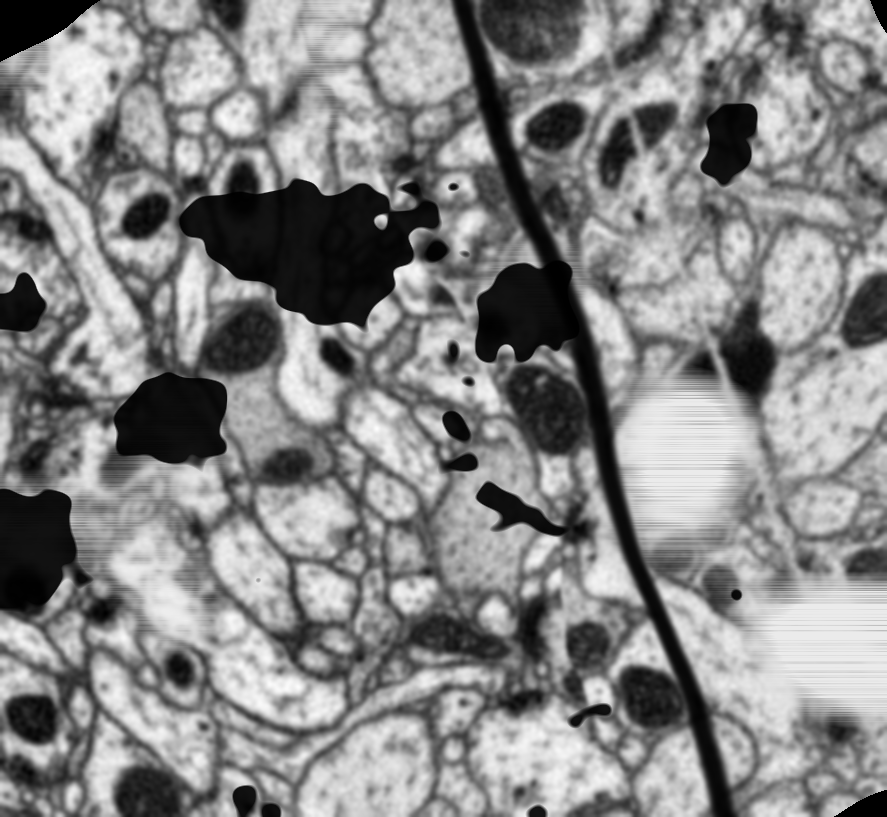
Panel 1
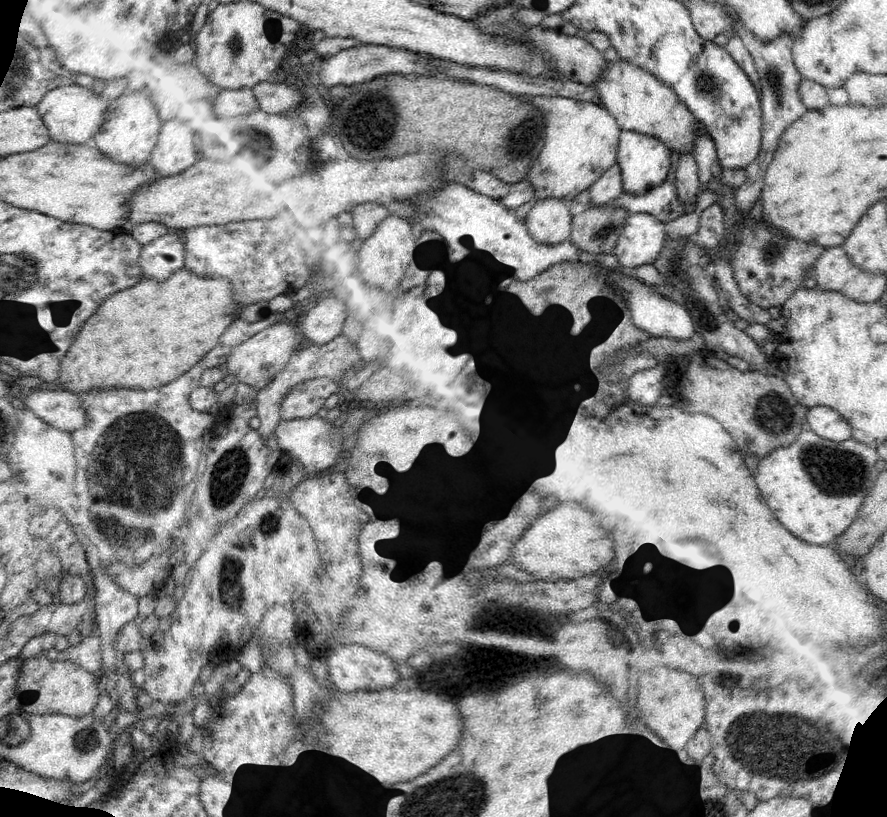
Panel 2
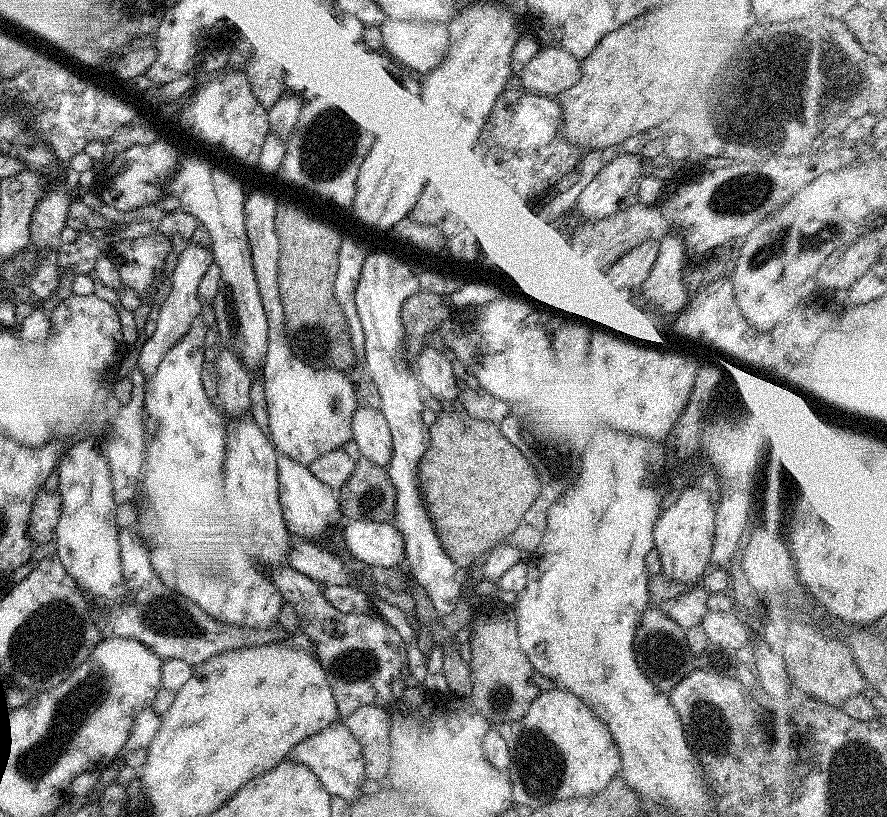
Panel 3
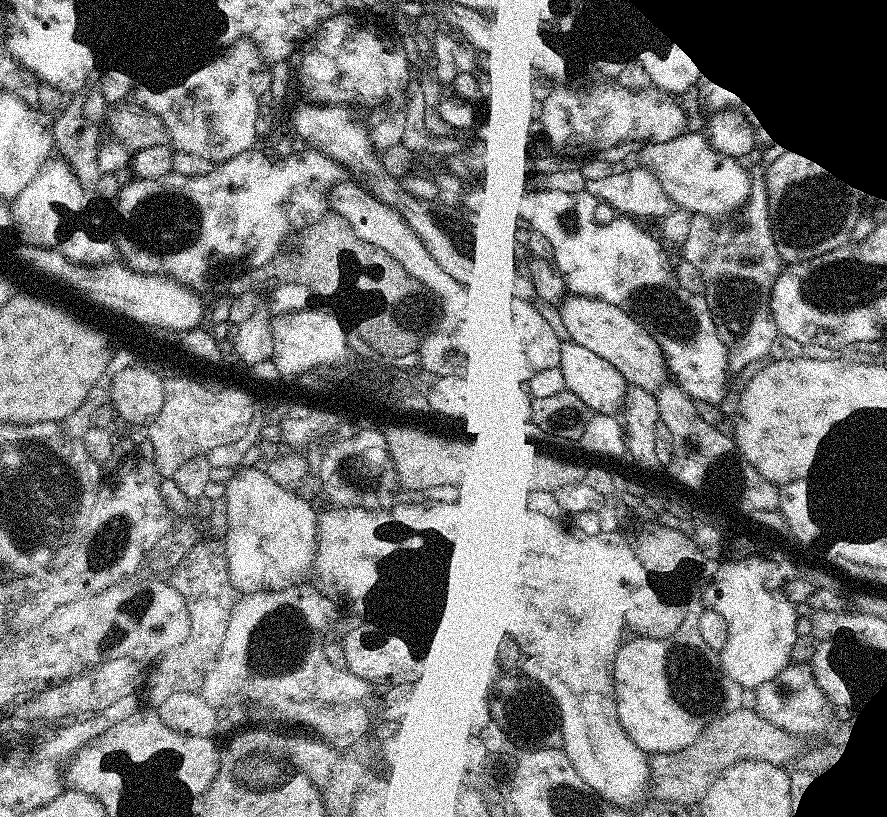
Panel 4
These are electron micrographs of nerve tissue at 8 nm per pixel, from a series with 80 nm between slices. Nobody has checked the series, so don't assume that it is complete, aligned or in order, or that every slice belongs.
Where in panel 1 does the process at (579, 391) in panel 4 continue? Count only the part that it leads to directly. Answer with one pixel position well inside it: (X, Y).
(326, 596)

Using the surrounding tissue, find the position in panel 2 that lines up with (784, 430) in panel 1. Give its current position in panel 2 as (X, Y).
(587, 694)

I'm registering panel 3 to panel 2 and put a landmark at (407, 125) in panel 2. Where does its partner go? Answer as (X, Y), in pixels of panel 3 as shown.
(315, 238)

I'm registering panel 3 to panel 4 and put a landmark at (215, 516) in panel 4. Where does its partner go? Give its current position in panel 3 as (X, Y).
(658, 306)

